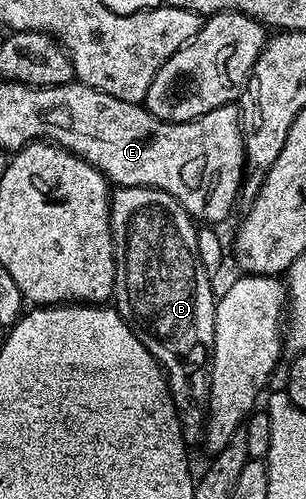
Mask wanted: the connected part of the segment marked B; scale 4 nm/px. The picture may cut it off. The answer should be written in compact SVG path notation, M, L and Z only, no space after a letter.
M119 186L110 196L110 227L116 260L113 305L118 315L134 329L140 344L162 365L176 416L182 421L186 445L197 447L202 440L206 409L210 407L210 351L214 349L216 290L210 287L211 275L207 274L204 264L200 264L195 219L168 192L147 186Z

